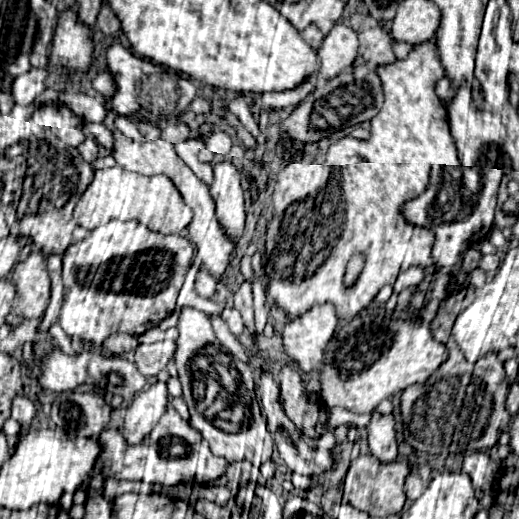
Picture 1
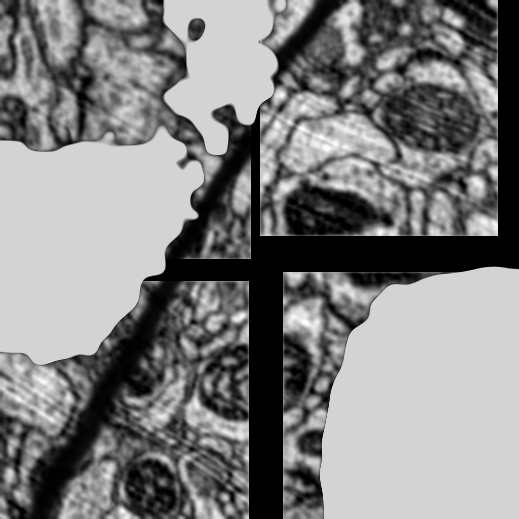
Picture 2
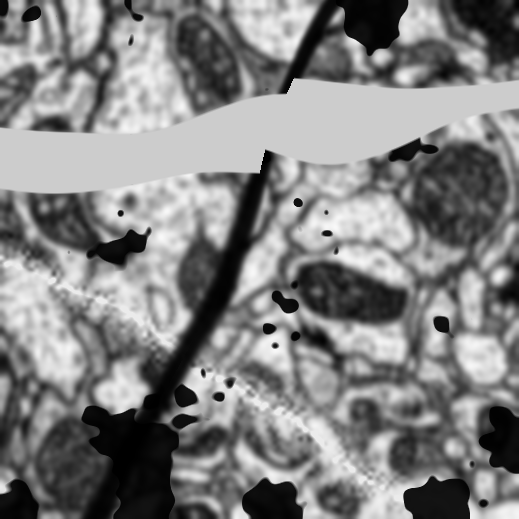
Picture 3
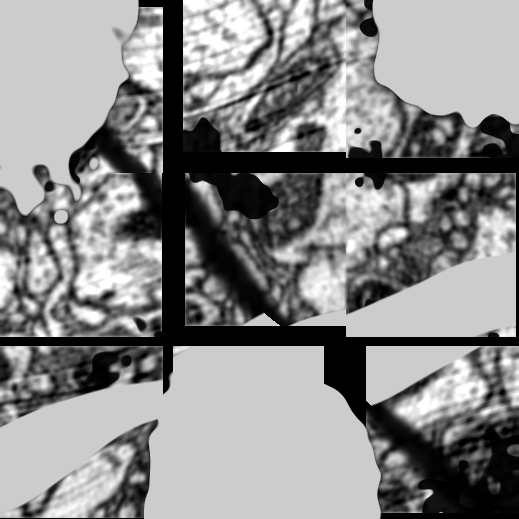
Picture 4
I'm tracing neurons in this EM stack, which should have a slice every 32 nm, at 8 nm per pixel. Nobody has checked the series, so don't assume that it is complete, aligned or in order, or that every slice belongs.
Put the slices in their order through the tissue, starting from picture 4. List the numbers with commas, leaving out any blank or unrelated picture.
4, 2, 1, 3

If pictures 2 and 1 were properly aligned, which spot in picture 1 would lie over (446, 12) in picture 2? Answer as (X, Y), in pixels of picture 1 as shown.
(24, 62)

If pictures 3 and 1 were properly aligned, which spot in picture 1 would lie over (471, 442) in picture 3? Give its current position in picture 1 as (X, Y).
(4, 402)

